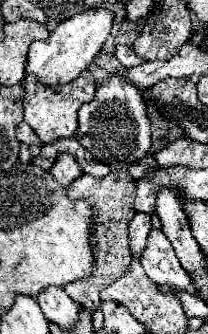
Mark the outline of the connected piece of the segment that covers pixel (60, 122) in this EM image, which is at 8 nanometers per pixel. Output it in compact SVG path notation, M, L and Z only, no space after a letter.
M83 72L79 80L73 80L73 84L63 84L63 88L43 88L43 84L35 80L35 76L27 76L23 88L25 88L25 100L23 100L25 122L35 130L35 134L43 144L75 136L79 126L77 110L81 104L91 102L95 96L95 80L89 72Z

